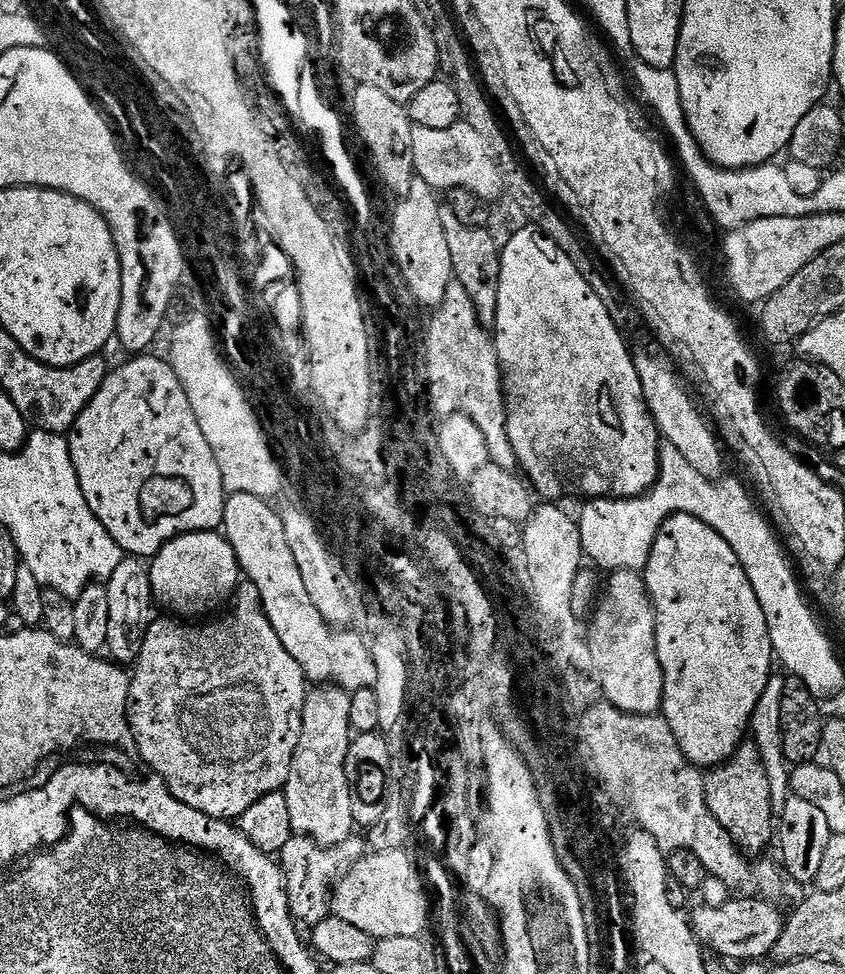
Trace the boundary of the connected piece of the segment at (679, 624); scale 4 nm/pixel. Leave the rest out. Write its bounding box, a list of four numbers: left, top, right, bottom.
[643,513,774,770]

